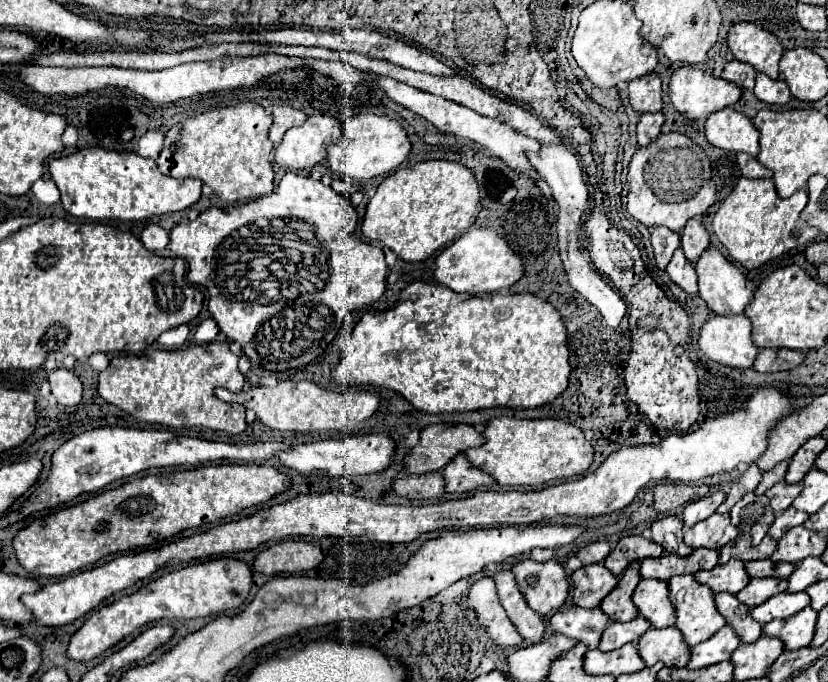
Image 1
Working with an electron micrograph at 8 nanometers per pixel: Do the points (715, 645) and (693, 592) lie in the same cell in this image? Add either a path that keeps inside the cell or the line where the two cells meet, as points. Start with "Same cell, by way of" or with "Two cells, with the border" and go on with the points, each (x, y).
Two cells, with the border (691, 649), (696, 644), (700, 644), (700, 642), (704, 642), (704, 640), (713, 636), (727, 623)

